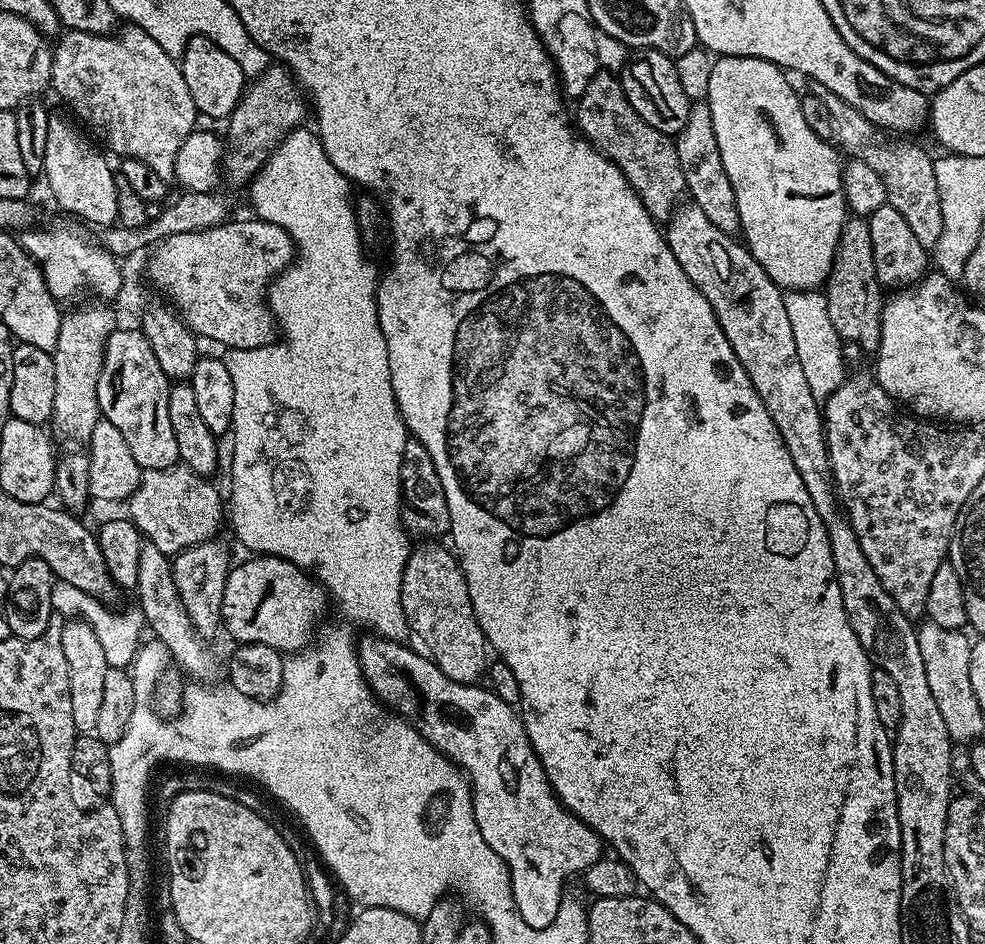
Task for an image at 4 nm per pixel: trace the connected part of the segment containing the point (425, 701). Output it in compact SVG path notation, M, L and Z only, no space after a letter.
M368 634L364 641L359 641L359 671L363 679L385 705L391 706L409 722L417 719L416 707L420 707L420 731L434 747L463 769L472 785L472 805L478 828L484 841L508 866L512 878L512 897L516 909L522 914L522 920L531 928L550 927L556 921L562 899L560 890L564 884L560 876L570 876L574 872L582 874L594 862L602 859L606 852L604 841L556 797L552 783L548 781L542 762L526 734L524 721L513 705L502 702L502 698L479 683L459 684L446 678L446 674L442 674L439 666L423 651L415 652L406 645L375 634Z

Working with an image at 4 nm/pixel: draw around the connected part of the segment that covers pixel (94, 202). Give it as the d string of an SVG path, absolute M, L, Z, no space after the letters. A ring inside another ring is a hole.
M52 114L48 117L43 179L48 179L48 188L57 206L65 208L70 215L81 216L90 224L115 225L120 218L116 193L117 173L113 165L112 168L108 165L107 158L79 132L81 129L65 116Z

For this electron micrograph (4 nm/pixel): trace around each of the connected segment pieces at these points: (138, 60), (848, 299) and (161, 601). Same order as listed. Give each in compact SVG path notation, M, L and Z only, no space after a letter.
M135 26L126 28L120 40L116 34L65 31L52 53L50 88L72 107L71 115L81 125L89 124L117 152L117 157L146 162L163 180L171 181L176 175L174 162L178 150L197 127L196 103L190 98L190 86L186 86L186 78L182 78L182 70L174 57L166 54L146 30Z
M849 215L844 221L836 257L823 289L830 322L845 345L857 344L864 352L875 353L880 347L880 314L884 311L885 297L880 297L882 285L876 279L874 252L870 242L870 228L865 217Z
M147 542L140 545L140 557L138 558L138 582L134 589L135 595L140 595L138 609L144 616L145 625L162 643L168 644L179 663L190 673L200 676L208 667L212 660L204 653L204 648L200 645L201 637L192 627L188 615L180 602L178 586L174 586L174 574L172 573L172 561L169 553L158 550L158 546Z

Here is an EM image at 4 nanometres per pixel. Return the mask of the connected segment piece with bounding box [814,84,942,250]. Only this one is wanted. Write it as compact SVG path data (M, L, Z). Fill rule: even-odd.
M816 84L814 92L819 96L822 106L829 110L830 122L833 123L831 143L837 149L845 148L849 152L847 154L849 157L864 160L866 166L870 166L870 170L874 170L878 174L878 178L882 178L888 195L887 203L892 204L894 210L898 210L898 214L902 214L902 218L906 218L910 230L914 230L918 242L922 242L925 250L935 249L938 238L942 234L942 206L940 205L938 184L934 178L933 157L928 157L927 150L919 148L916 144L891 144L890 141L884 140L883 131L878 130L876 125L869 122L862 114L858 114L858 110L854 110L854 106L842 102L842 98L838 98L833 92L826 90L826 86Z

